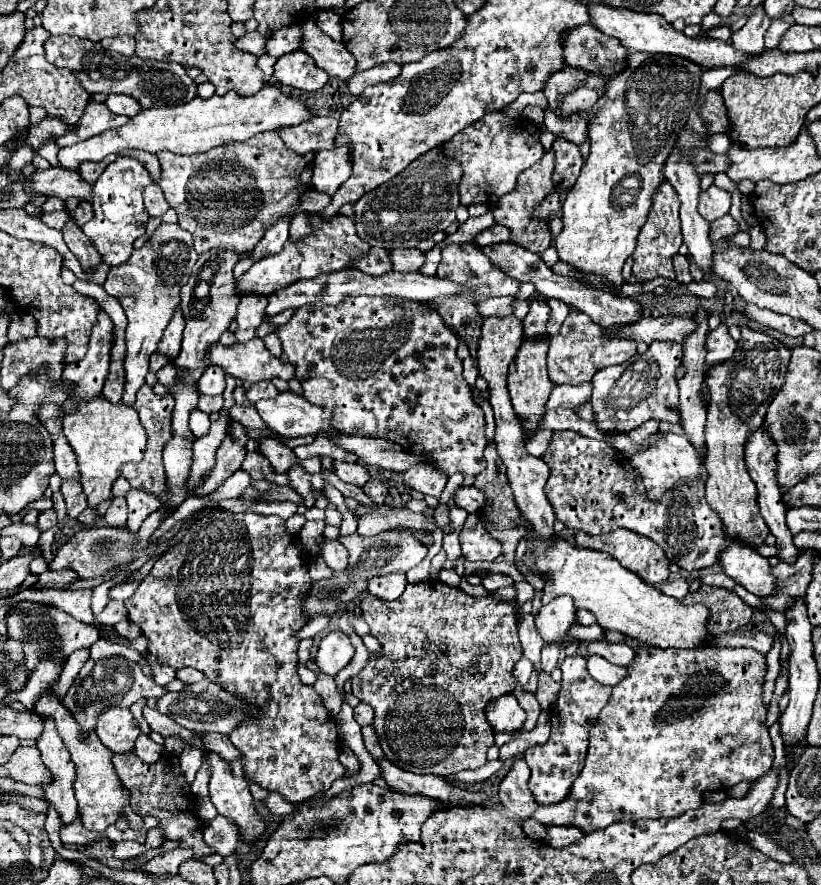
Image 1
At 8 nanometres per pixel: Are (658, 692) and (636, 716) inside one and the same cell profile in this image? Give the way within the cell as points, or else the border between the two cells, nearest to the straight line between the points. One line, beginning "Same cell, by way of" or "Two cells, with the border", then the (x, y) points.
Same cell, by way of (649, 712)

